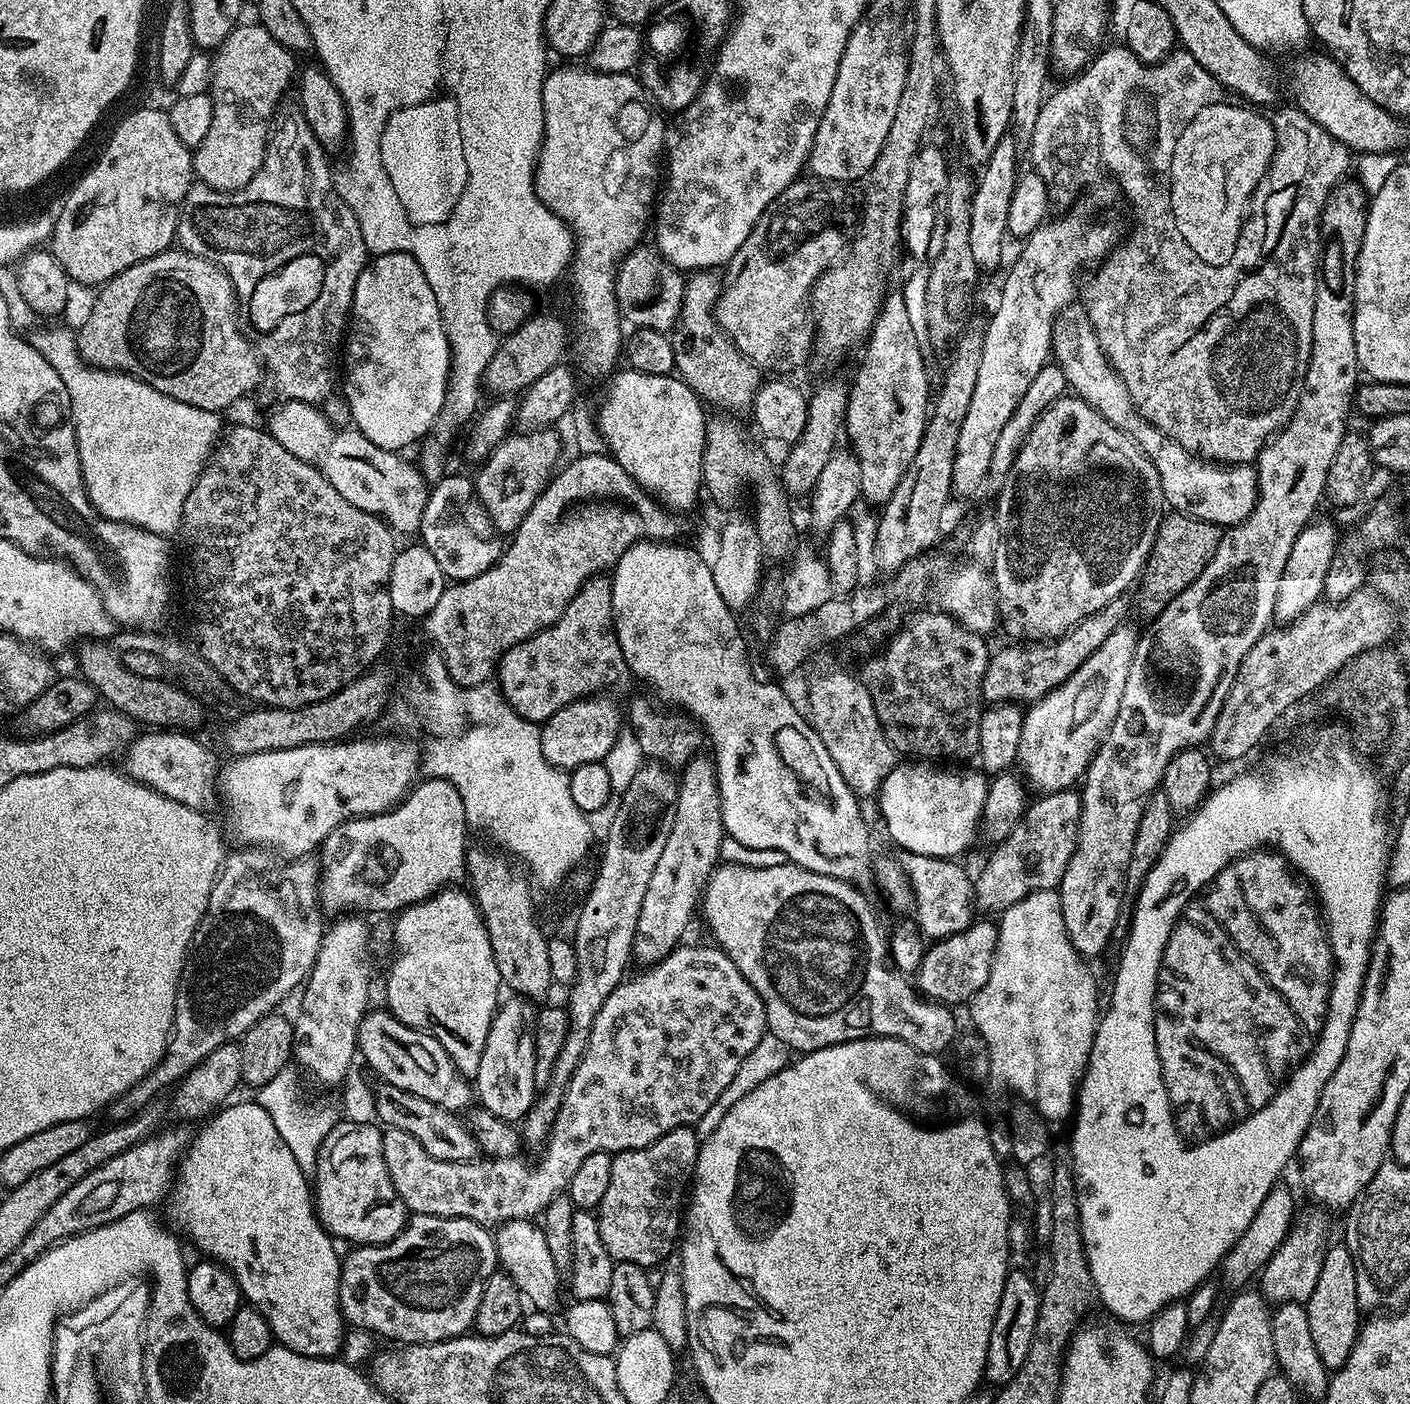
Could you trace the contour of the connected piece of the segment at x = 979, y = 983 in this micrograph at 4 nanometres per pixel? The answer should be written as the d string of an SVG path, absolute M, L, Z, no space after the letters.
M977 919L966 930L956 932L945 940L935 941L925 951L924 961L914 973L914 984L920 995L938 1004L967 1005L990 978L999 933L999 927L993 921L991 924L988 920Z

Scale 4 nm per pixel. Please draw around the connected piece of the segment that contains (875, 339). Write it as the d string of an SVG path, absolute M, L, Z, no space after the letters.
M885 291L872 333L863 345L864 361L856 372L856 381L851 381L848 409L844 415L846 436L848 432L860 467L861 497L875 506L883 506L894 494L898 482L902 482L910 462L914 462L914 454L918 454L918 446L922 442L922 434L930 415L928 372L924 366L924 352L920 349L921 337L910 326L910 313L906 310L903 291L892 291Z

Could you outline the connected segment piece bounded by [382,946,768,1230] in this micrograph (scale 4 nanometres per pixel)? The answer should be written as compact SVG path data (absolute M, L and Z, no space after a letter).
M677 946L665 960L644 970L642 976L625 979L594 1018L588 1048L578 1062L560 1103L552 1133L536 1164L523 1164L523 1159L494 1160L477 1158L466 1162L446 1162L426 1154L426 1150L406 1130L385 1127L382 1131L382 1158L390 1170L390 1182L398 1190L398 1198L417 1216L451 1216L473 1220L492 1230L511 1220L532 1220L555 1196L567 1189L578 1166L595 1152L625 1152L650 1146L670 1130L694 1126L714 1106L718 1094L738 1074L742 1058L758 1046L768 1031L766 1010L758 990L746 982L742 970L730 962L719 947L684 948Z

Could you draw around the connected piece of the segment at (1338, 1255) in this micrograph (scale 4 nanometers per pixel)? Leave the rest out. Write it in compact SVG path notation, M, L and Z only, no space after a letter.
M1343 1242L1333 1243L1325 1251L1322 1274L1318 1274L1318 1283L1314 1286L1314 1294L1310 1294L1306 1307L1310 1322L1310 1335L1314 1337L1314 1347L1318 1350L1318 1358L1322 1358L1322 1362L1329 1370L1341 1368L1346 1362L1346 1358L1350 1358L1350 1350L1354 1350L1356 1337L1359 1336L1362 1327L1362 1319L1360 1320L1362 1309L1358 1302L1358 1278L1354 1270L1354 1258Z

